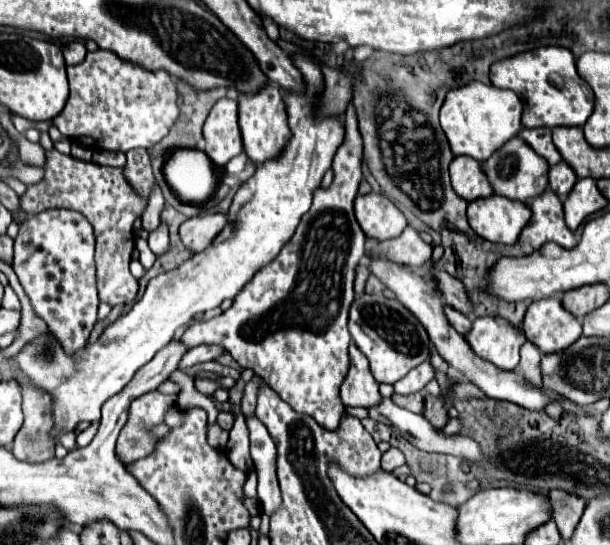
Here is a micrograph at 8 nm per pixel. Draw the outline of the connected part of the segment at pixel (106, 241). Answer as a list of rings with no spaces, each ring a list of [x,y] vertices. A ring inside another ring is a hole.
[[[55,149],[45,151],[43,179],[35,185],[27,185],[25,195],[21,197],[21,209],[27,215],[47,211],[53,207],[67,207],[83,213],[95,229],[95,263],[97,263],[97,289],[99,299],[111,307],[129,305],[135,301],[139,283],[129,271],[131,253],[135,249],[133,223],[147,209],[147,201],[127,185],[121,167],[103,167],[97,163],[85,163],[71,155],[63,155]]]

